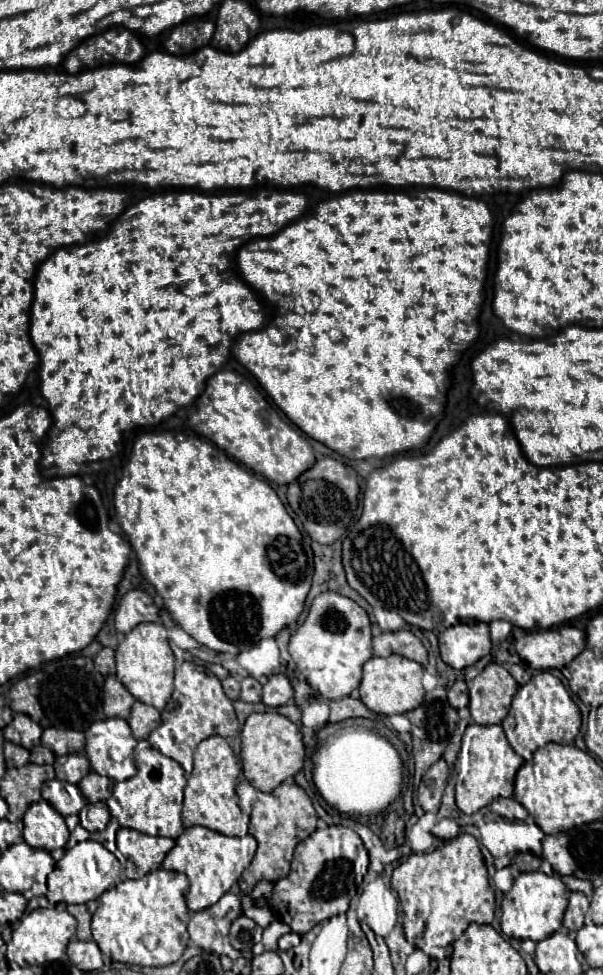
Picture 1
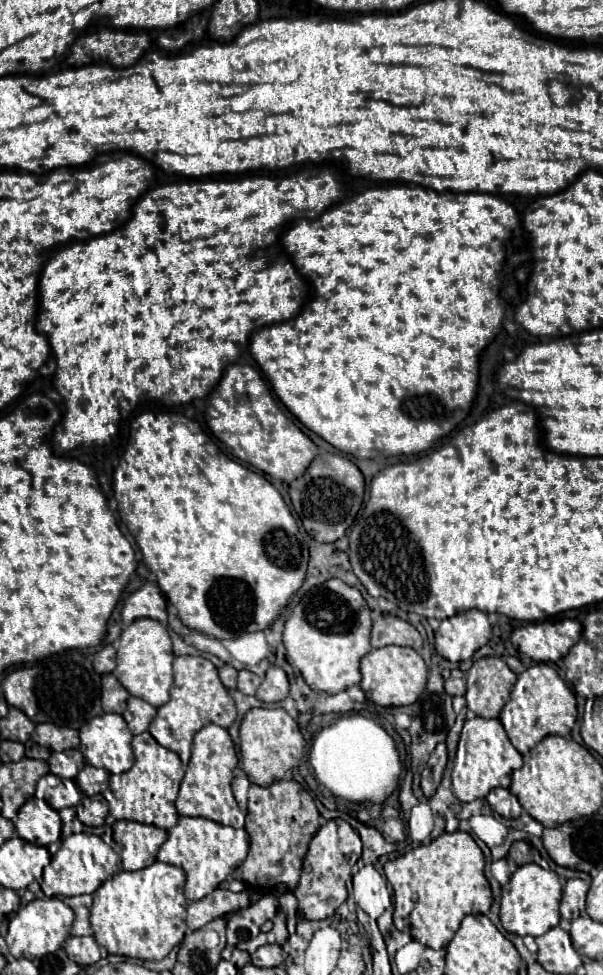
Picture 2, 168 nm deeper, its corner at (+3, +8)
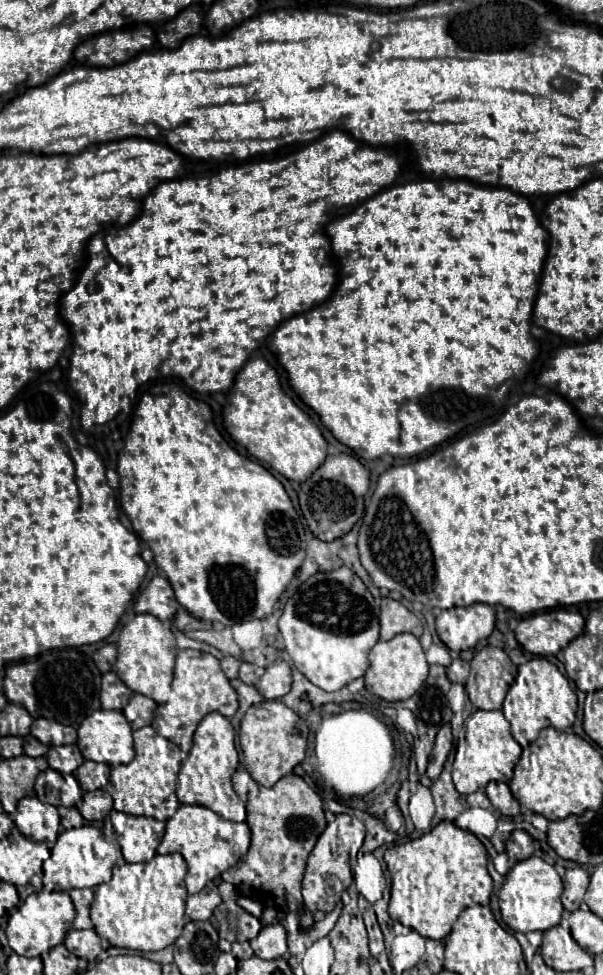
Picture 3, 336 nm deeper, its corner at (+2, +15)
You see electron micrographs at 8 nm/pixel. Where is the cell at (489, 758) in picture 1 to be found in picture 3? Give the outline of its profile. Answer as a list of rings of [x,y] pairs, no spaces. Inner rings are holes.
[[[477,710],[465,721],[465,737],[456,747],[456,755],[451,773],[457,792],[471,794],[483,790],[491,780],[509,782],[513,778],[513,768],[521,756],[521,746],[509,732],[509,722],[501,710]]]

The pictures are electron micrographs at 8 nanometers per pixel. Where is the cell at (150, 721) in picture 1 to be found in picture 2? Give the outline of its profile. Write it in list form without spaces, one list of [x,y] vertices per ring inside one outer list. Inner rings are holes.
[[[140,697],[128,699],[128,709],[124,711],[124,719],[134,735],[144,733],[154,717],[156,717],[156,707],[152,707],[150,703],[146,703]]]

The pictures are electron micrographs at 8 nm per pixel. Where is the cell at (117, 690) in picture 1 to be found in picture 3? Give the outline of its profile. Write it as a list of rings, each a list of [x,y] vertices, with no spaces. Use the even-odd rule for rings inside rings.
[[[115,672],[103,674],[101,684],[101,704],[105,710],[123,710],[125,704],[131,698],[131,690],[121,682],[121,678]]]

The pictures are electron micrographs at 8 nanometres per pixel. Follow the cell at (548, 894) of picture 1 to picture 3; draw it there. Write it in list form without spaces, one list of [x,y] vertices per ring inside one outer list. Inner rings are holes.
[[[531,856],[527,860],[517,862],[511,872],[505,876],[505,884],[499,892],[499,908],[503,922],[515,932],[531,932],[531,930],[549,930],[561,922],[563,904],[561,904],[563,882],[551,864],[545,860]]]

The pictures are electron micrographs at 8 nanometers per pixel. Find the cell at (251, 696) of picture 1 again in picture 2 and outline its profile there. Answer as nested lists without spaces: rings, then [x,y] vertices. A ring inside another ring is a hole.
[[[240,671],[238,675],[238,689],[244,693],[244,695],[254,695],[256,689],[260,687],[262,679],[250,671]]]

